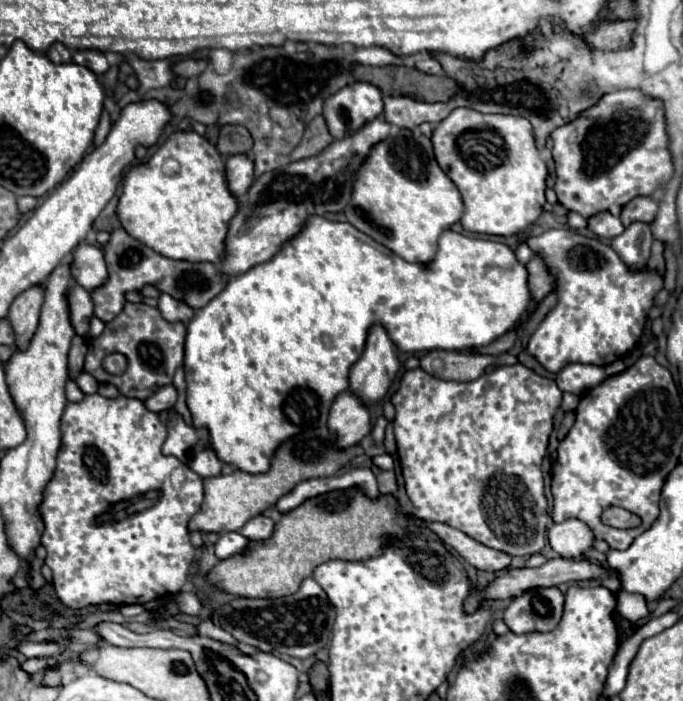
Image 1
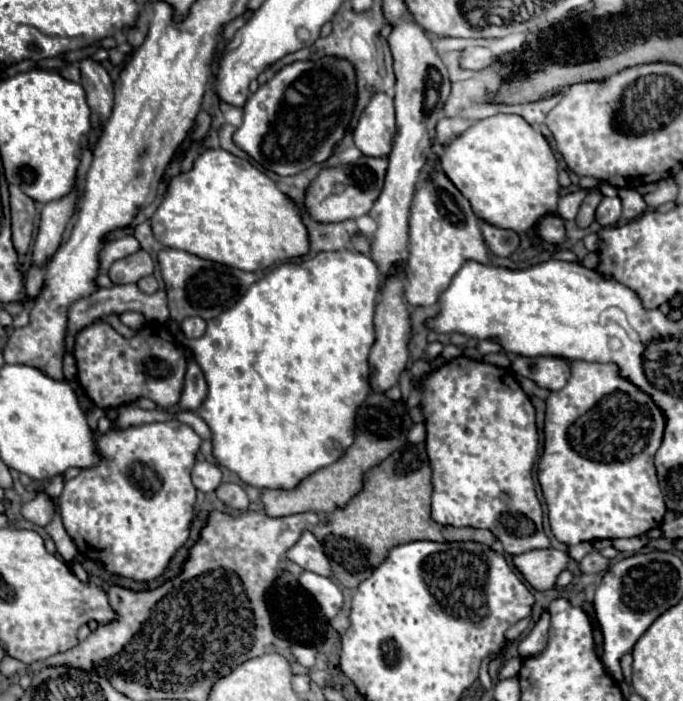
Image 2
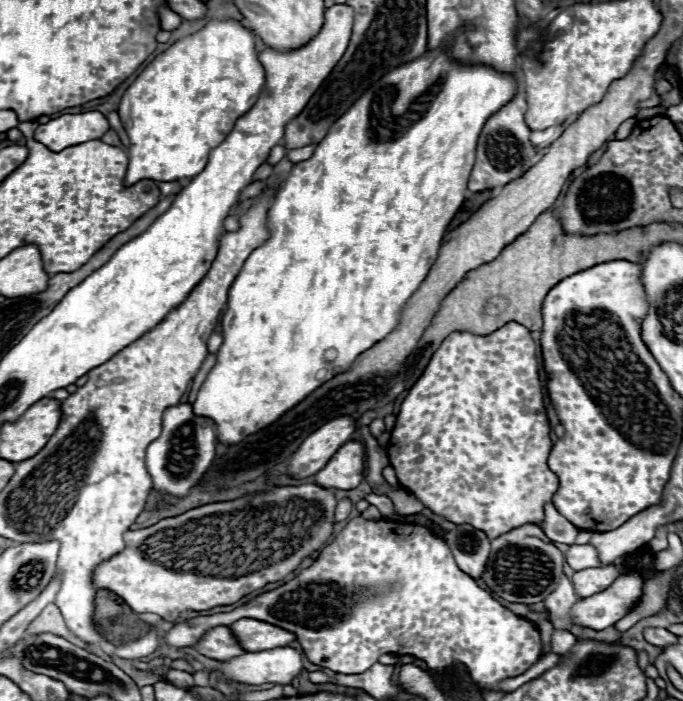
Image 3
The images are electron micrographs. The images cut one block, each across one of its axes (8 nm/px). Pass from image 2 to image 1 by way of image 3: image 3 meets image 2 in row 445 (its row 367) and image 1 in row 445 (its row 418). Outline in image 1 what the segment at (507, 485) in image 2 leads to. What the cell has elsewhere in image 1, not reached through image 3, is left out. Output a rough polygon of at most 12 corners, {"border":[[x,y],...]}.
{"border":[[524,364],[408,370],[414,514],[510,556],[546,546],[562,402]]}

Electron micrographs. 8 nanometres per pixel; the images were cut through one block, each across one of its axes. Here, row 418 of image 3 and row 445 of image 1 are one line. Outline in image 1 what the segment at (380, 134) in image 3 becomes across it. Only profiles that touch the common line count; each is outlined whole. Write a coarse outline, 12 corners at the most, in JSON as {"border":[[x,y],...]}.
{"border":[[310,216],[188,322],[194,426],[254,474],[326,424],[376,324],[482,348],[506,244],[428,264]]}

